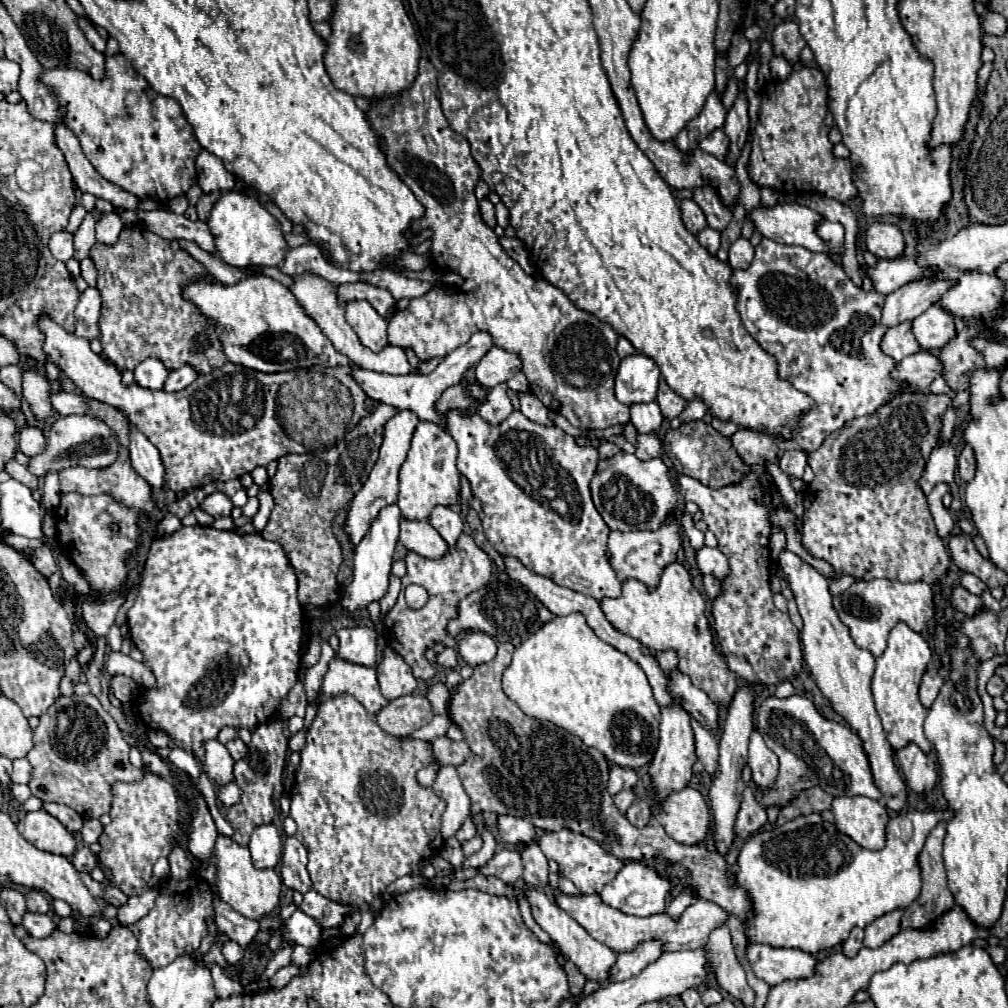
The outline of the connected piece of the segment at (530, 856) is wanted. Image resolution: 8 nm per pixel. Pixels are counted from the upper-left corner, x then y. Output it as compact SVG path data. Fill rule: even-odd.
M533 842L523 850L523 880L533 888L545 888L549 884L549 866L539 844Z

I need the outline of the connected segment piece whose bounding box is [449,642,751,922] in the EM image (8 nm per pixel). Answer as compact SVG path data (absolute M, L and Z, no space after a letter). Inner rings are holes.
M511 642L499 644L497 656L475 668L473 676L459 686L449 704L451 720L463 730L465 742L471 746L469 760L457 766L461 782L471 798L471 816L459 828L455 838L465 842L475 836L473 814L477 812L517 816L547 832L569 828L583 836L591 836L591 840L599 840L599 844L603 844L613 856L619 856L619 860L647 862L663 858L669 864L683 866L689 874L689 884L699 888L699 898L719 904L745 922L751 912L749 896L743 888L735 886L733 876L725 876L727 862L719 852L705 846L679 844L663 832L661 824L649 824L645 828L631 826L625 814L615 808L613 798L607 792L609 766L605 756L599 750L585 746L577 736L563 728L525 716L519 706L505 696L501 690L501 674L511 664L513 650ZM545 754L547 764L535 764L545 762Z

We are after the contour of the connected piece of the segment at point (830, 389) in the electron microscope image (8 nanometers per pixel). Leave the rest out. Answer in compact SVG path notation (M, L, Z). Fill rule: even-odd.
M763 238L755 248L755 258L749 270L733 270L731 284L737 290L737 312L741 314L743 326L751 332L751 336L759 342L763 350L777 358L779 376L787 378L797 390L811 396L817 404L815 410L801 416L801 430L795 436L795 442L807 452L817 450L823 440L843 428L847 420L875 414L879 406L893 400L891 388L895 388L895 380L891 380L891 368L895 368L895 360L881 350L881 340L887 332L881 322L883 300L875 290L863 290L857 286L841 264L829 258L829 254L809 252L803 246L787 246L775 240Z

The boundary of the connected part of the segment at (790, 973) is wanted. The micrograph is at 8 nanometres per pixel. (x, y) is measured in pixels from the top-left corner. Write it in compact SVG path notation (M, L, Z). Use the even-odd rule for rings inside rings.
M749 944L747 958L757 974L769 986L777 986L785 980L803 980L815 974L819 960L803 950L795 948L771 948L765 944Z

